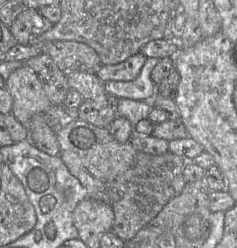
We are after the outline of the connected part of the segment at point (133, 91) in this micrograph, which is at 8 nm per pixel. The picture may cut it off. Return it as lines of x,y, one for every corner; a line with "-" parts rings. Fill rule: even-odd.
146,58
139,75
132,81
105,82
106,94
117,98
151,101
156,94
156,85
151,79
151,72
158,62
158,58

